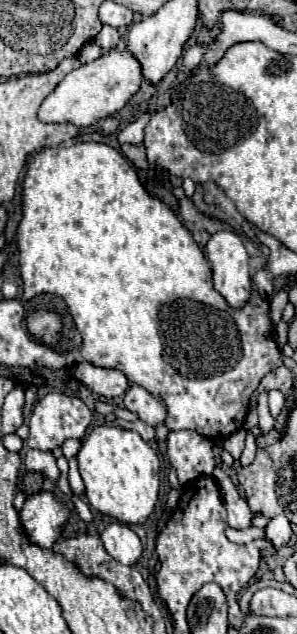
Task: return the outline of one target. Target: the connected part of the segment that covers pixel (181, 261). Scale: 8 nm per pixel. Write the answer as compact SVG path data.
M77 142L71 146L57 146L57 148L41 148L35 154L27 156L25 162L25 180L23 180L23 218L17 228L17 248L19 248L19 266L21 266L21 278L23 278L23 296L35 298L41 294L53 294L59 296L69 316L73 318L73 324L77 326L77 332L83 338L83 346L79 348L79 356L75 362L89 362L93 366L101 368L115 368L121 370L131 384L137 384L151 392L153 396L161 398L167 406L167 420L165 426L169 430L195 430L201 436L217 438L217 436L231 436L233 432L243 428L243 420L249 408L249 398L257 390L261 378L281 366L281 352L273 340L273 326L269 320L269 302L263 300L257 290L253 288L251 300L245 308L233 310L219 292L213 290L211 282L211 268L205 260L205 254L193 240L187 228L181 226L177 216L169 206L165 206L155 196L147 194L147 190L141 186L135 168L127 158L123 158L115 148L99 142Z

